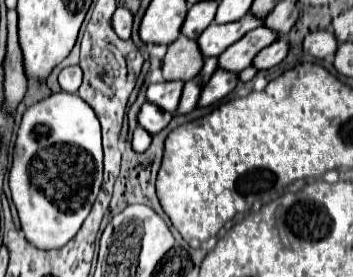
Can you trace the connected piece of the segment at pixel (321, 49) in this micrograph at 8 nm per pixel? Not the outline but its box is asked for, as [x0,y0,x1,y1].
[303,30,337,58]

